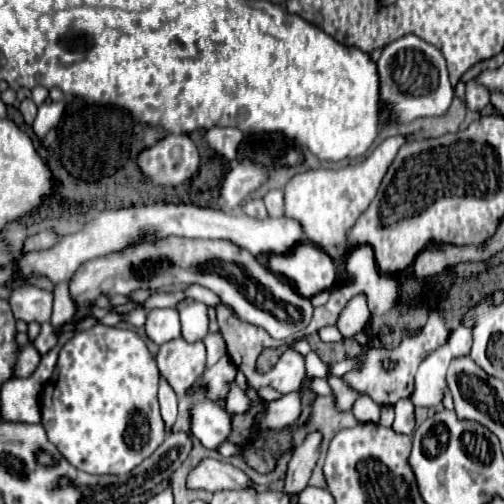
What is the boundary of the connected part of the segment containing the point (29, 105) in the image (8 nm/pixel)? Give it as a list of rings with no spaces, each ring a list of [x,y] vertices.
[[[25,99],[25,101],[21,101],[19,111],[21,111],[21,115],[23,115],[25,123],[27,123],[27,125],[31,125],[31,123],[33,123],[33,119],[35,119],[35,115],[37,115],[37,105],[35,105],[31,99]]]

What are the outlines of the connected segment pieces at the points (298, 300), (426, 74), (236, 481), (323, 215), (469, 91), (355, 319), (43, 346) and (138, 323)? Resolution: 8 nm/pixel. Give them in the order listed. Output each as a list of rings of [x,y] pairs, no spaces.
[[[167,237],[155,243],[127,247],[123,253],[113,253],[83,263],[69,281],[75,303],[93,301],[99,295],[129,295],[137,289],[163,289],[169,285],[201,285],[219,295],[233,313],[251,325],[259,325],[273,339],[287,339],[305,329],[313,315],[309,299],[301,297],[283,277],[265,269],[249,251],[235,247],[229,241],[213,239],[181,239]]]
[[[405,35],[383,49],[383,55],[377,59],[377,69],[381,79],[381,99],[385,103],[385,111],[381,119],[391,117],[397,123],[409,123],[417,117],[443,117],[449,111],[455,97],[453,85],[447,83],[449,73],[447,73],[447,63],[443,53],[439,53],[439,49],[435,49],[431,43],[419,39],[417,35]]]
[[[203,459],[189,471],[187,477],[187,489],[219,491],[219,489],[243,489],[249,485],[251,479],[243,471],[217,459]]]
[[[405,137],[385,139],[363,163],[349,165],[345,169],[307,169],[297,173],[285,185],[285,215],[299,221],[305,229],[309,241],[321,249],[337,247],[345,241],[347,231],[355,225],[359,215],[375,199],[381,179],[387,173],[391,161],[395,159],[399,147],[405,143]]]
[[[475,79],[467,81],[465,103],[467,103],[467,109],[481,111],[489,103],[489,91],[483,89],[483,85],[479,85],[479,81],[475,81]]]
[[[359,293],[343,307],[343,313],[339,313],[337,329],[341,331],[343,337],[353,337],[361,329],[365,329],[365,325],[369,323],[369,317],[371,317],[371,313],[367,307],[367,297],[363,293]]]
[[[51,321],[43,323],[41,325],[41,333],[37,335],[37,339],[33,341],[33,345],[37,347],[37,351],[43,355],[43,353],[49,353],[55,345],[59,343],[59,331],[57,327],[53,327]]]
[[[139,305],[139,307],[137,307],[135,311],[131,311],[129,317],[127,317],[127,323],[135,325],[135,327],[143,327],[145,321],[147,321],[147,309],[145,309],[143,305]]]

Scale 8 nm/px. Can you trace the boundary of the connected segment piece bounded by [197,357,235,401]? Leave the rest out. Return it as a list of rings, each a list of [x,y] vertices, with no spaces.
[[[223,357],[217,365],[205,371],[205,375],[199,379],[197,385],[207,385],[207,397],[217,401],[225,399],[229,391],[229,383],[235,379],[235,363],[229,357]]]

